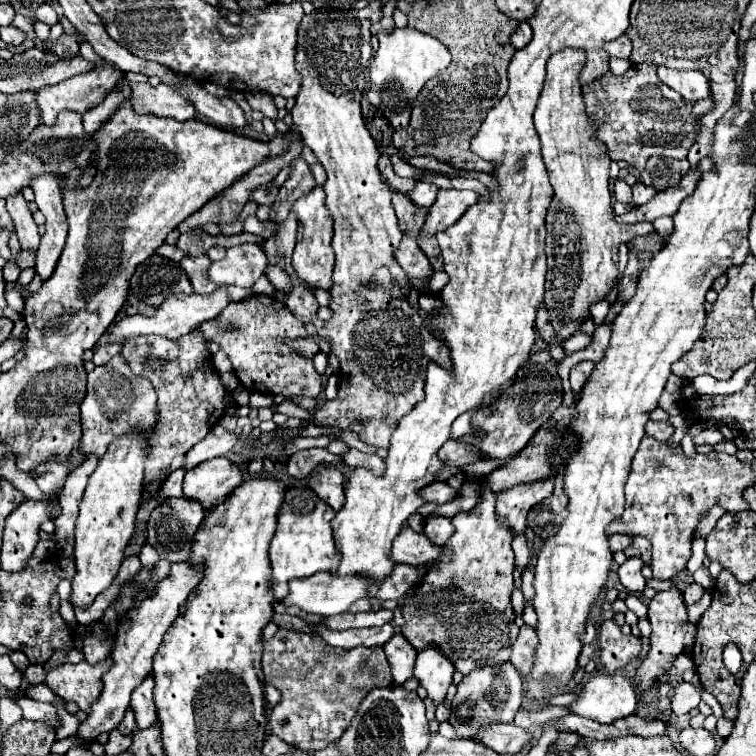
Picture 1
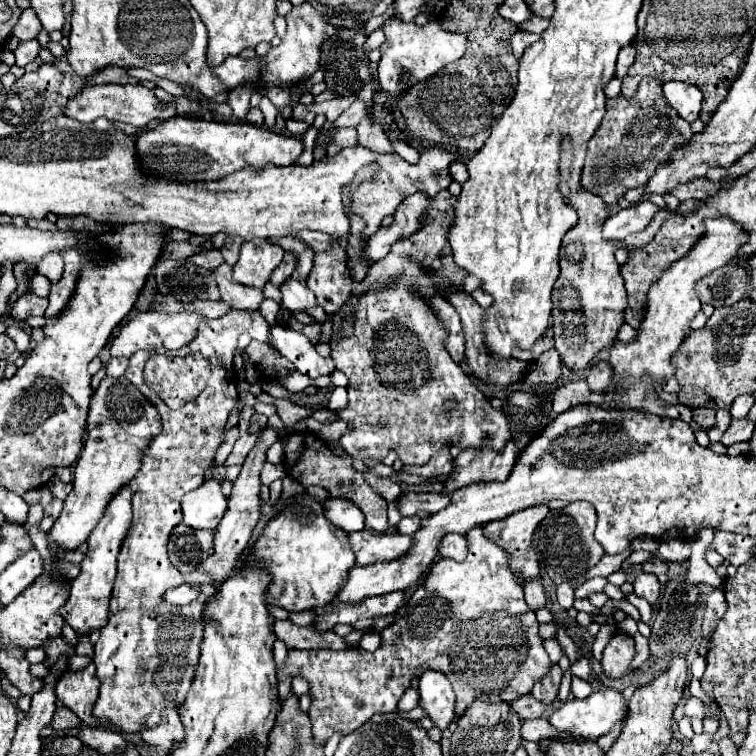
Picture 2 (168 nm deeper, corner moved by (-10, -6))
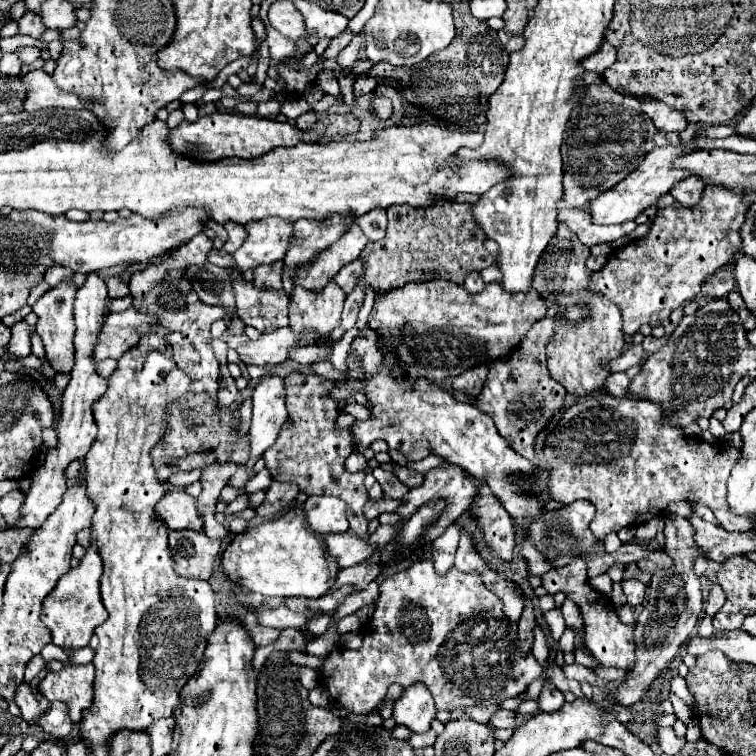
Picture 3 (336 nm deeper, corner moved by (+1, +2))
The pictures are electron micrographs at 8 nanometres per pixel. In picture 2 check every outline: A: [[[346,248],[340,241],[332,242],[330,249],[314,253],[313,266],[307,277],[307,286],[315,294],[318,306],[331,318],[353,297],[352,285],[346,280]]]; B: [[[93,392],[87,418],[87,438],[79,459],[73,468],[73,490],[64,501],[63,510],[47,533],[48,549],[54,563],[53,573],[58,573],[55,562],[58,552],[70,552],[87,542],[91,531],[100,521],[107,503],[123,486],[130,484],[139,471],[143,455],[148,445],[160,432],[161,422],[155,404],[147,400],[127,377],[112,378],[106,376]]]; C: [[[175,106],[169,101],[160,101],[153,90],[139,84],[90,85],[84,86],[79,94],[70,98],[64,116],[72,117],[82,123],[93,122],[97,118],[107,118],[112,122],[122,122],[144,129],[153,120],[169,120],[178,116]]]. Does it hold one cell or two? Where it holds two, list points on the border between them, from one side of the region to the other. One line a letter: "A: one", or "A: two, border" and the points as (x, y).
A: one
B: one
C: one

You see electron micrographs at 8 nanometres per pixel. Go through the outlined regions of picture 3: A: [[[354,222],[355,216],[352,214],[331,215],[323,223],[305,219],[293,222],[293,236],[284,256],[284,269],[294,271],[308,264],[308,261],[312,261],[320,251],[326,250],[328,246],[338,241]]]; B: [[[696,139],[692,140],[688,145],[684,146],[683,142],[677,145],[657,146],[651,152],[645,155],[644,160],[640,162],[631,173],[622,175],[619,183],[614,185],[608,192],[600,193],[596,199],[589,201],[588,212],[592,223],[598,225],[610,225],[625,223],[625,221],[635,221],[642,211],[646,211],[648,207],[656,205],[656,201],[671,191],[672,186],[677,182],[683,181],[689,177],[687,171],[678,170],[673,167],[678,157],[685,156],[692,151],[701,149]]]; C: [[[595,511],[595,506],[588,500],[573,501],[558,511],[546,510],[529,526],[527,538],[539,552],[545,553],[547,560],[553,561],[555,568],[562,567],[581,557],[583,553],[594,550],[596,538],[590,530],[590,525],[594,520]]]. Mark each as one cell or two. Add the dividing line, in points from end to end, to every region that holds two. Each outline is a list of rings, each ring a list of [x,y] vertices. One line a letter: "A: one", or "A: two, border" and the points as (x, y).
A: one
B: one
C: one

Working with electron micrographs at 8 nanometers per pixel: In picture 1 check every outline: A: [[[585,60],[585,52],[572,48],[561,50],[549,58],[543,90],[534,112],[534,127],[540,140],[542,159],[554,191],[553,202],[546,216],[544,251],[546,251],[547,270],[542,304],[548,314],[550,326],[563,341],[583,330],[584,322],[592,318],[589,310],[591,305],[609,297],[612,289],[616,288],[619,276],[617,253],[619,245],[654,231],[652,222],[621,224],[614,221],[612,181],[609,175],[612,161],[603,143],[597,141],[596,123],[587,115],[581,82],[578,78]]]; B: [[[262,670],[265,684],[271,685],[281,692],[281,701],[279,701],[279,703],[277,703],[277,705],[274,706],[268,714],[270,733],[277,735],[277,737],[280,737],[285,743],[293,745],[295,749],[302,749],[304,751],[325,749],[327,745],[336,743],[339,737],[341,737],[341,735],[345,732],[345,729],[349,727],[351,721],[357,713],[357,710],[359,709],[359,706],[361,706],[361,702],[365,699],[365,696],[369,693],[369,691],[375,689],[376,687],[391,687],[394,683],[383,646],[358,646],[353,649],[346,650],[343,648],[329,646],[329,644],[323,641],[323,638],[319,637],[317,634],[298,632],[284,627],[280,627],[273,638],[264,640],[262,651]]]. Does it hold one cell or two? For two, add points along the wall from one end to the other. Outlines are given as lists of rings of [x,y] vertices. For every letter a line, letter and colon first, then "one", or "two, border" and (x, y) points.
A: one
B: one

